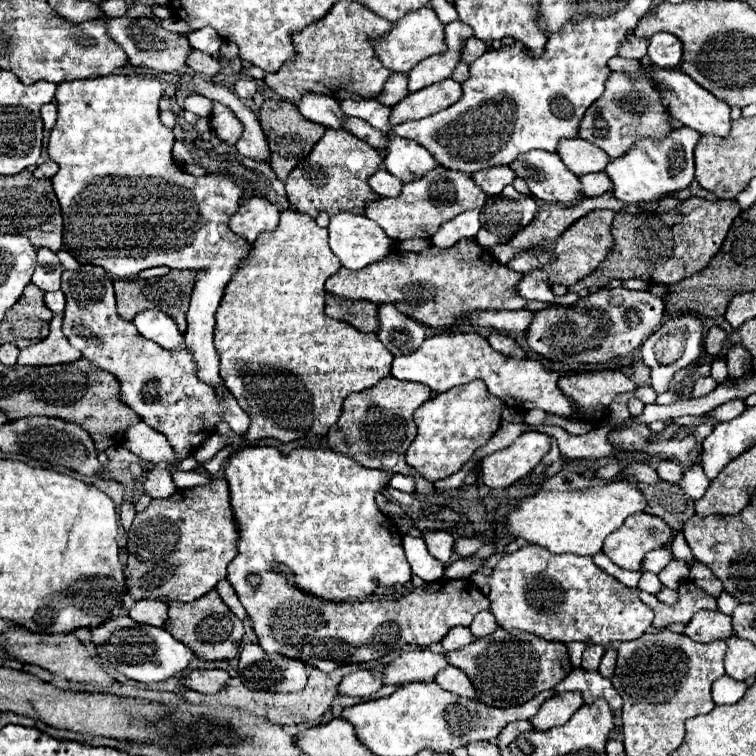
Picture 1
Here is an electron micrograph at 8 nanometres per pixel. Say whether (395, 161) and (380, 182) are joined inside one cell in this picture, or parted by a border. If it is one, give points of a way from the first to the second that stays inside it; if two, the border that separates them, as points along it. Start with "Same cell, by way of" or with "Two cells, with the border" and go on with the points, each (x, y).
Two cells, with the border (382, 168), (386, 169), (388, 172), (390, 172), (390, 174), (396, 176), (396, 178), (399, 178), (403, 183)

